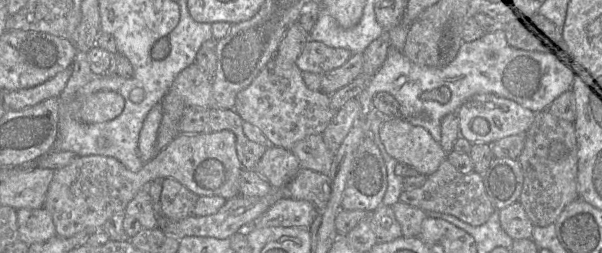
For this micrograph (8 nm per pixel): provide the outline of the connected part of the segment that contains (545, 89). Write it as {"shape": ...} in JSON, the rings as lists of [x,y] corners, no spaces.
{"shape":[[[504,30],[485,34],[473,42],[463,42],[456,58],[442,68],[419,66],[410,61],[402,51],[390,46],[383,66],[368,87],[357,96],[362,106],[365,136],[369,135],[374,140],[386,165],[387,189],[382,204],[392,206],[399,201],[403,191],[403,177],[396,175],[395,166],[398,161],[387,153],[379,138],[381,125],[396,117],[387,117],[374,108],[372,101],[378,92],[391,94],[400,105],[401,118],[414,126],[424,128],[440,143],[443,117],[456,113],[474,95],[493,94],[509,99],[536,115],[548,110],[560,95],[570,90],[572,83],[573,70],[569,63],[560,63],[552,57],[532,58],[525,51],[511,48],[506,42]]]}

